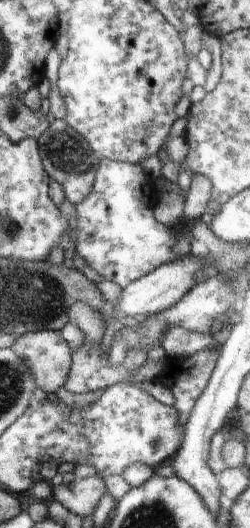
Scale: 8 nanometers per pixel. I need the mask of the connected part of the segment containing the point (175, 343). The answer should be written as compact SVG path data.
M178 324L166 326L162 338L160 346L164 348L167 358L170 356L188 358L203 349L209 349L214 344L209 332L198 334L198 332L192 332Z

